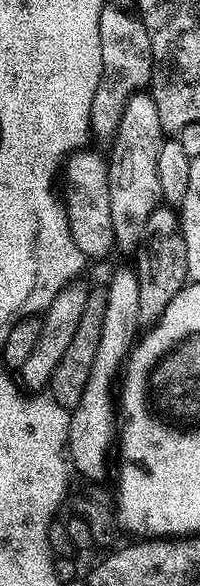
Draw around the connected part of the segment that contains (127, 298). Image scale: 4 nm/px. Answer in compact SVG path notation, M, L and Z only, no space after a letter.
M132 266L117 267L104 284L107 301L103 309L103 333L99 336L99 350L95 353L95 365L91 369L91 378L79 405L72 408L69 416L69 462L82 471L84 478L97 481L105 471L105 462L115 443L115 395L109 390L113 387L113 378L118 378L123 360L133 349L139 338L143 324L139 317L139 281Z

